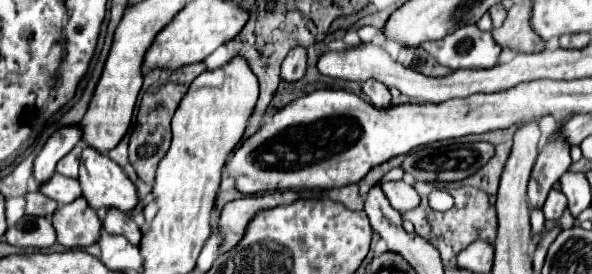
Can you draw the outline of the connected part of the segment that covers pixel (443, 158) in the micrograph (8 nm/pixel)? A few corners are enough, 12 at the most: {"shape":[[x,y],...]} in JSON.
{"shape":[[489,142],[411,152],[403,170],[419,182],[457,182],[495,154]]}

